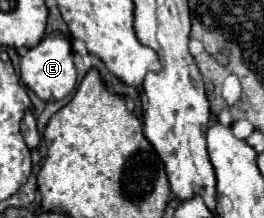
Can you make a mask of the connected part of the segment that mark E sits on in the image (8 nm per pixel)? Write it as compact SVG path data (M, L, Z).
M54 31L46 35L36 47L28 49L20 59L20 79L42 101L60 101L76 87L76 68L70 37Z

